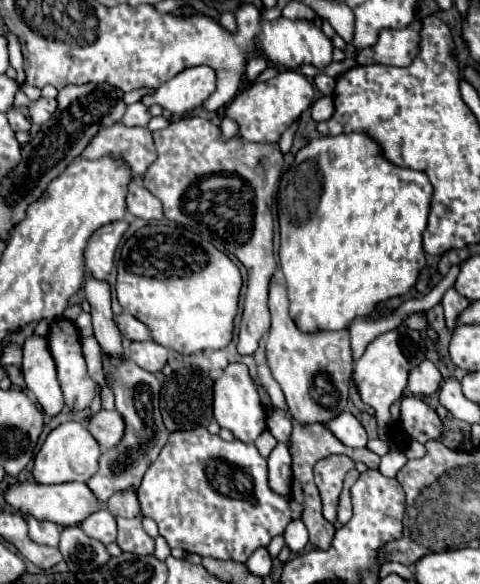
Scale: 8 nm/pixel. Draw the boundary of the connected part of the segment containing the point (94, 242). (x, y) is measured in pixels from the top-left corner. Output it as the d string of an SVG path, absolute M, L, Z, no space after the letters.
M117 220L107 226L101 226L89 238L89 244L85 248L85 268L95 280L105 280L107 274L111 272L117 244L127 228L129 228L127 220Z

